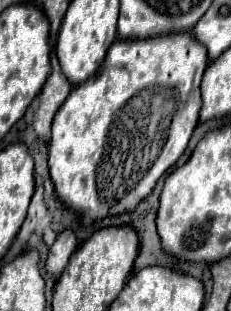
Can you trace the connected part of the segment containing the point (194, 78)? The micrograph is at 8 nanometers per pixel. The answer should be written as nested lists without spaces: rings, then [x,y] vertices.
[[[188,31],[150,39],[116,39],[96,77],[72,89],[52,123],[48,165],[58,201],[80,213],[82,225],[136,209],[152,193],[166,169],[178,161],[198,125],[200,81],[206,67],[208,53]]]

